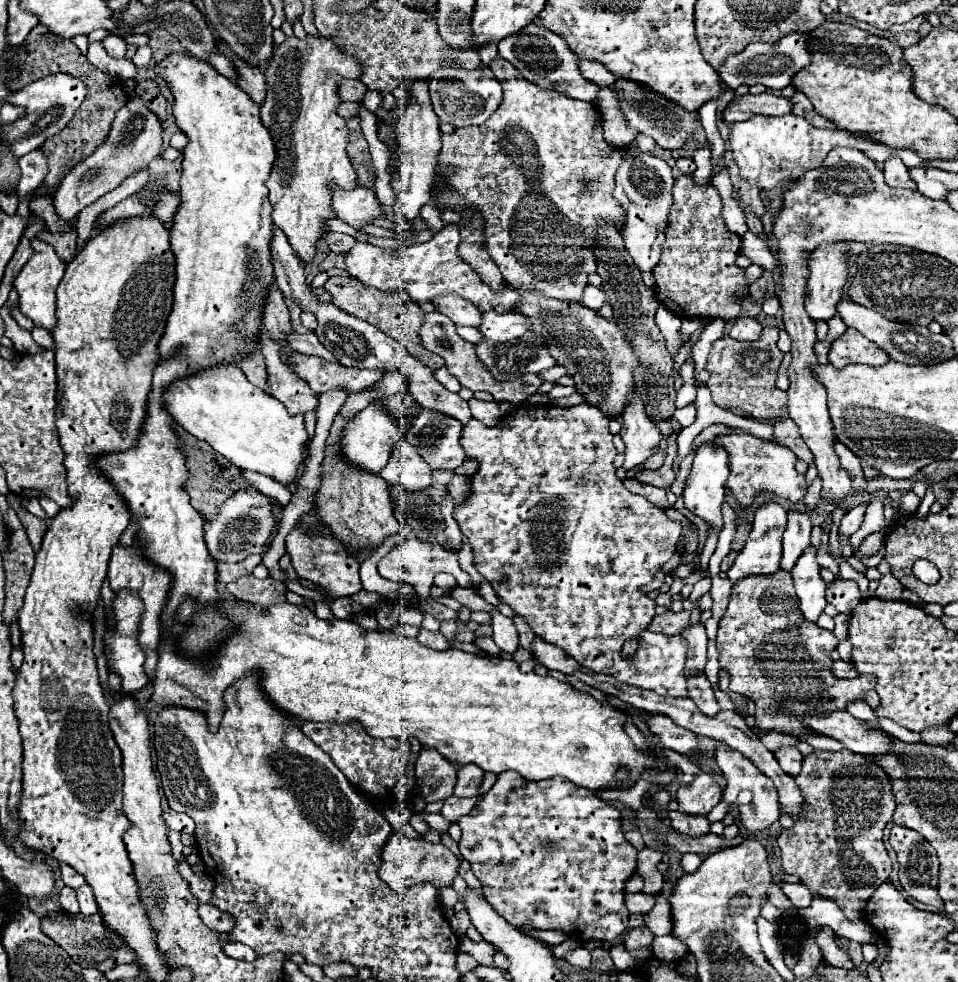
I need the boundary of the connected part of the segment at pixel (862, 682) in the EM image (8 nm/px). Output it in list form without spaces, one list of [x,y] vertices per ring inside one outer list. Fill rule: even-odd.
[[[782,569],[774,575],[750,575],[736,581],[736,585],[732,585],[730,605],[716,635],[720,669],[730,675],[728,689],[754,701],[756,725],[764,731],[808,731],[790,715],[770,713],[768,709],[774,705],[778,705],[778,709],[810,713],[844,711],[850,701],[862,699],[864,691],[874,687],[874,677],[870,675],[858,675],[852,681],[838,681],[830,673],[830,653],[836,649],[838,639],[832,631],[802,621],[798,597],[792,589],[792,577]]]

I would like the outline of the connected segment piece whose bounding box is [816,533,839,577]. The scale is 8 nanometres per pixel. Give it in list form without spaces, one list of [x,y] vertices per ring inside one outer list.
[[[828,533],[822,535],[822,545],[816,553],[816,561],[821,567],[830,569],[836,577],[839,576],[839,566],[833,556],[828,554]]]

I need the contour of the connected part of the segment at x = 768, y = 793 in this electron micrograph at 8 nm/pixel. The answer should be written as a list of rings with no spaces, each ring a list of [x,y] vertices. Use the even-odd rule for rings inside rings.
[[[716,743],[714,745],[714,759],[728,781],[728,785],[724,789],[724,801],[738,805],[740,825],[744,829],[748,829],[750,833],[758,833],[758,831],[764,831],[766,827],[770,827],[770,823],[778,821],[780,805],[778,805],[778,793],[774,789],[774,783],[748,757],[730,749],[724,743]]]

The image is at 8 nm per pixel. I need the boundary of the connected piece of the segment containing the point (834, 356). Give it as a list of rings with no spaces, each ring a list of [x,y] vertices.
[[[848,329],[838,341],[832,343],[828,361],[832,365],[850,365],[850,363],[870,363],[870,365],[884,365],[890,359],[882,349],[878,349],[872,341],[866,341],[862,333],[856,329]]]

